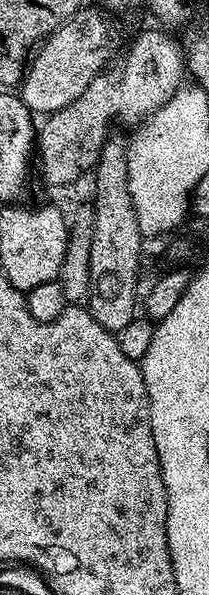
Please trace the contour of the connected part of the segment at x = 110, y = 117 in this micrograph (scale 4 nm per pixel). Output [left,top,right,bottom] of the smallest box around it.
[36,30,187,186]

